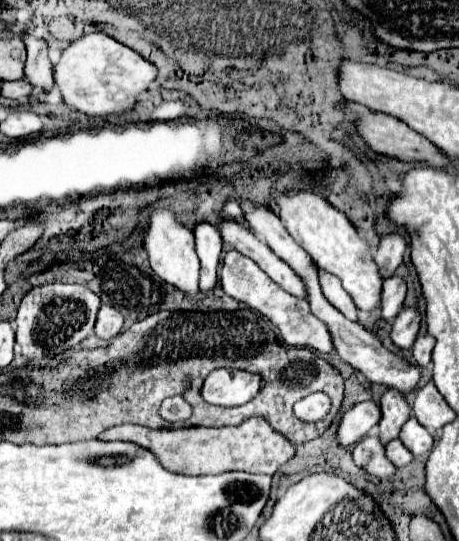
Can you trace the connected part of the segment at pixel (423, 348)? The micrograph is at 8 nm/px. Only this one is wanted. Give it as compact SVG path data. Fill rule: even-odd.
M419 335L415 345L413 345L413 357L419 367L429 367L431 365L431 351L433 351L435 339L431 335Z

